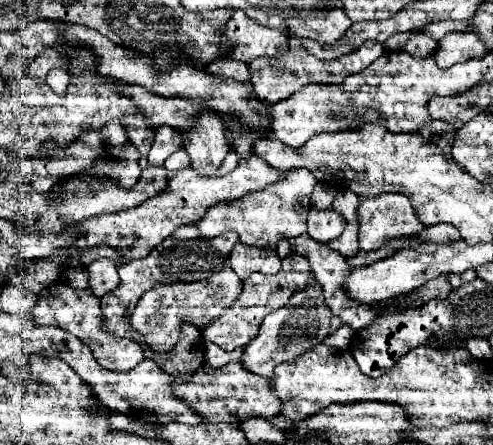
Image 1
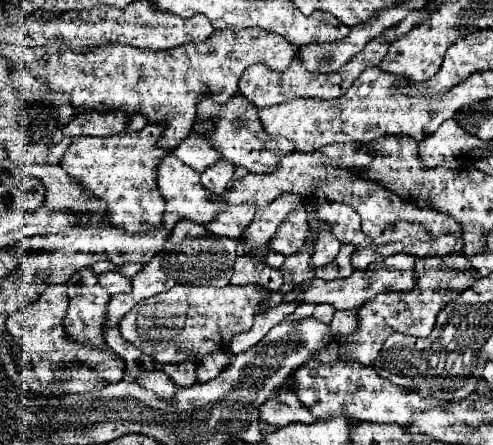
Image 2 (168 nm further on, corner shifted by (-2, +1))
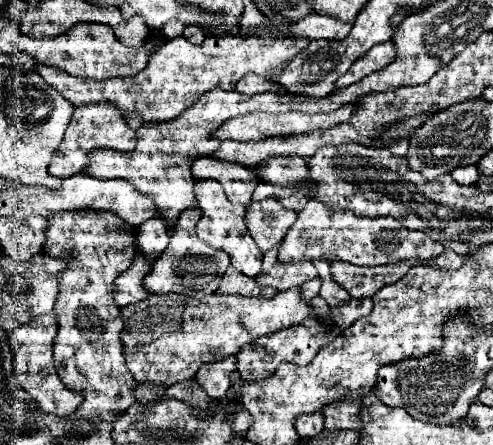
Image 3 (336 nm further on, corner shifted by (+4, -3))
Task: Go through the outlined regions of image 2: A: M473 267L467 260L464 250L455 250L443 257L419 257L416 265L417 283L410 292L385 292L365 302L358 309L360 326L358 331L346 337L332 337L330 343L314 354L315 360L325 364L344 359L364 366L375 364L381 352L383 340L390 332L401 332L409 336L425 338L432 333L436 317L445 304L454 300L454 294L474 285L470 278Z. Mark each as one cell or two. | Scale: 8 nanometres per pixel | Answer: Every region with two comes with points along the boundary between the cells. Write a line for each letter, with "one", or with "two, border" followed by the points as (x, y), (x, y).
A: one

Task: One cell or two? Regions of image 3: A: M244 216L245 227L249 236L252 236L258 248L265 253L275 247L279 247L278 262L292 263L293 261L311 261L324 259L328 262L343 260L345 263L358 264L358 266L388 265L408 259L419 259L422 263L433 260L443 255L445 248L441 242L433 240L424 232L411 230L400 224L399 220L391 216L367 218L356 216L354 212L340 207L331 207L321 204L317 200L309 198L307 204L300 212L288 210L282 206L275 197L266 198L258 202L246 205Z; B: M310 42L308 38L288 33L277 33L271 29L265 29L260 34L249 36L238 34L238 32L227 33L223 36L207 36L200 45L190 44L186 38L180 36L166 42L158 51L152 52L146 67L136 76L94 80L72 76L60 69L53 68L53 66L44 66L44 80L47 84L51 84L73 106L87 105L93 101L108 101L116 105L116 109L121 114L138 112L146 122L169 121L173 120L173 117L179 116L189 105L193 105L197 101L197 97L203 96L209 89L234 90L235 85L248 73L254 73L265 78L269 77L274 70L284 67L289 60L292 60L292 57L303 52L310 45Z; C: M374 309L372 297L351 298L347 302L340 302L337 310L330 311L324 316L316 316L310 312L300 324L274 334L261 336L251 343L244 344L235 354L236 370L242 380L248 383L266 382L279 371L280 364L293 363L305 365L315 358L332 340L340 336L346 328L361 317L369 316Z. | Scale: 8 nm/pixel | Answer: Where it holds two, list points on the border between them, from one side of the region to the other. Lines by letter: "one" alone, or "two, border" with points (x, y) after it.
A: two, border (297, 213), (295, 220), (281, 239), (279, 246)
B: one
C: one

